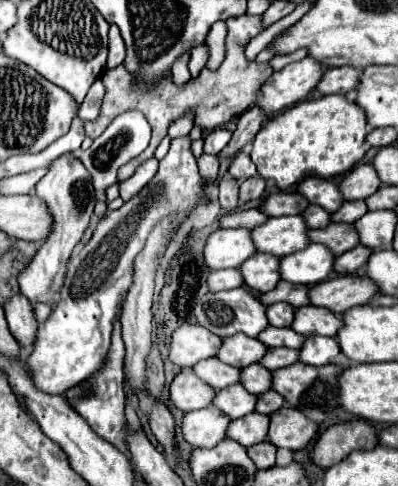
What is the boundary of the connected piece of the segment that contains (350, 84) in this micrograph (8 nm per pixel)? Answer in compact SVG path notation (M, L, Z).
M351 66L329 68L329 70L325 70L325 74L319 80L315 90L319 94L347 94L349 90L355 90L359 72L361 72L361 68L351 68Z

